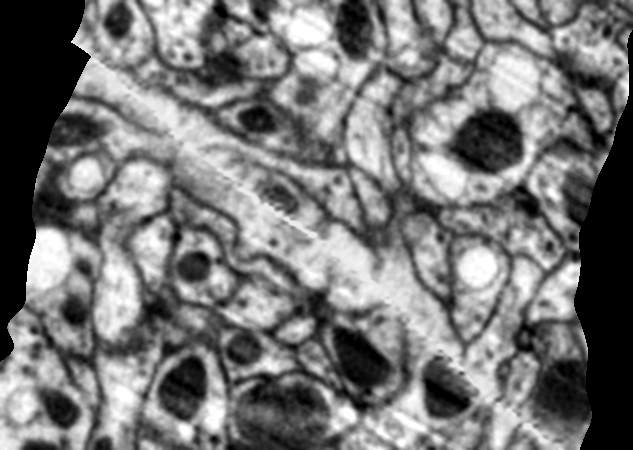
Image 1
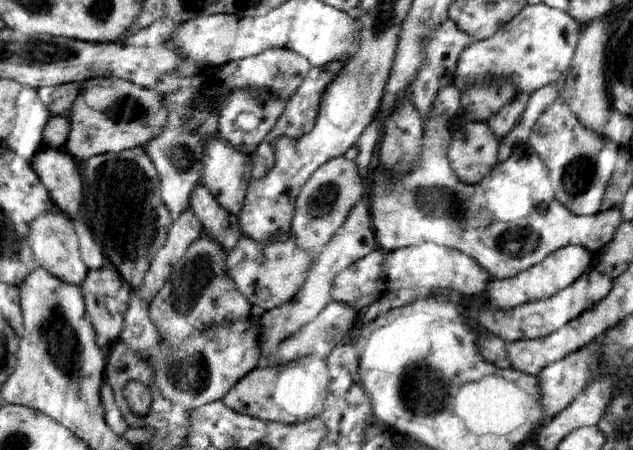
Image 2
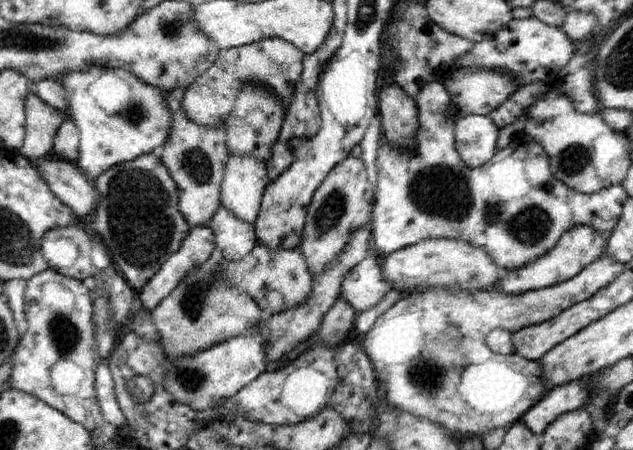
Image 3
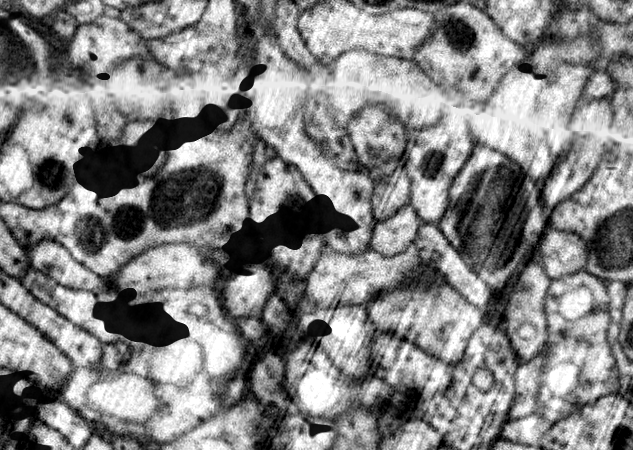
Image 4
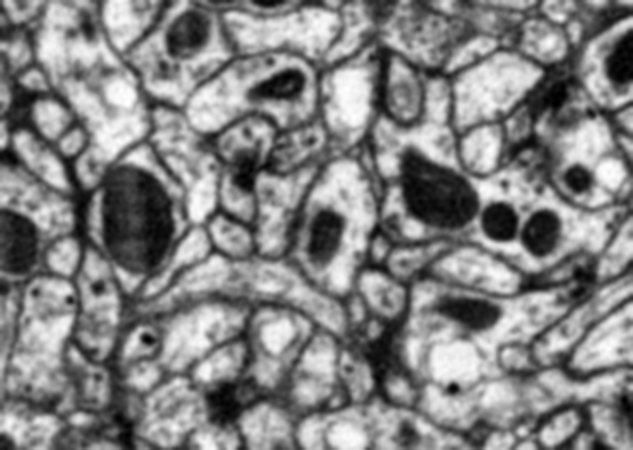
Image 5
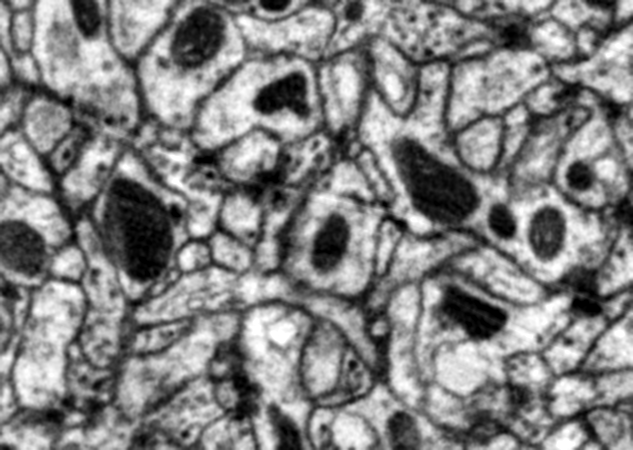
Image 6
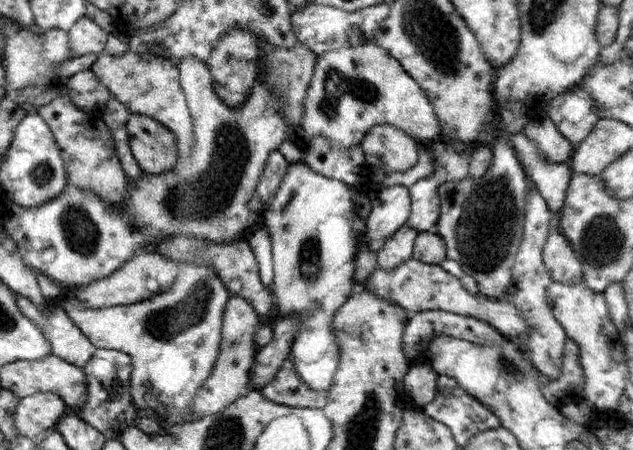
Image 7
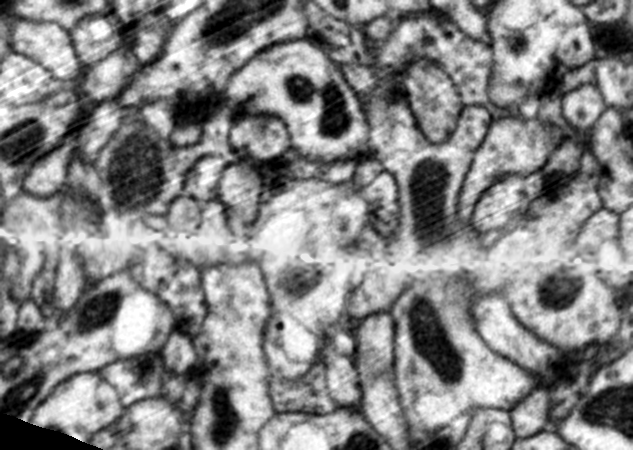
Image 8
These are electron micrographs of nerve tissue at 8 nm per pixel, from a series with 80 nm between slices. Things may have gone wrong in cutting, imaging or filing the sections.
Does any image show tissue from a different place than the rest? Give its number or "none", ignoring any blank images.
none

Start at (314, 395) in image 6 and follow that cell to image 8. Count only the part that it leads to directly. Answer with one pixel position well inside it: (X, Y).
(306, 229)

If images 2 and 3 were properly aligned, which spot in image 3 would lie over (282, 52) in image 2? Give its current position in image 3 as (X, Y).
(276, 40)

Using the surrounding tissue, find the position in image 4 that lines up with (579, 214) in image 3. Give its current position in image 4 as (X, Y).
(49, 227)

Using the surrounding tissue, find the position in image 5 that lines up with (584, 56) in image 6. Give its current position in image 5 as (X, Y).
(575, 53)

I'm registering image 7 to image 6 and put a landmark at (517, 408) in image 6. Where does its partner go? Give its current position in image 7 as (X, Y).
(124, 402)

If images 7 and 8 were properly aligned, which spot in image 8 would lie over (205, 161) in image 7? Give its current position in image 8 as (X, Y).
(445, 203)

